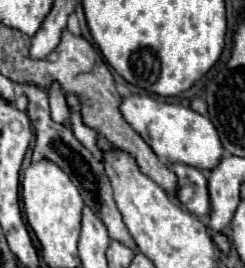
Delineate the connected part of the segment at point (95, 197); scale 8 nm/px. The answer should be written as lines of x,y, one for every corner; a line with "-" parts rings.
24,86
26,88
26,96
28,96
28,118
36,130
36,146
34,146
34,154
32,154
32,162
40,162
40,160
48,160
52,164
56,164
58,168
64,168
70,176
70,180
76,184
76,188
80,190
84,202
104,220
110,238
112,240
120,240
122,244
136,248
134,240
128,234
128,228
122,220
122,214
116,208
116,202
112,198
112,188
110,188
110,180
104,172
104,166
92,158
90,150
86,150
72,134
72,130
56,124
50,120
50,110
48,110
48,94
36,86

